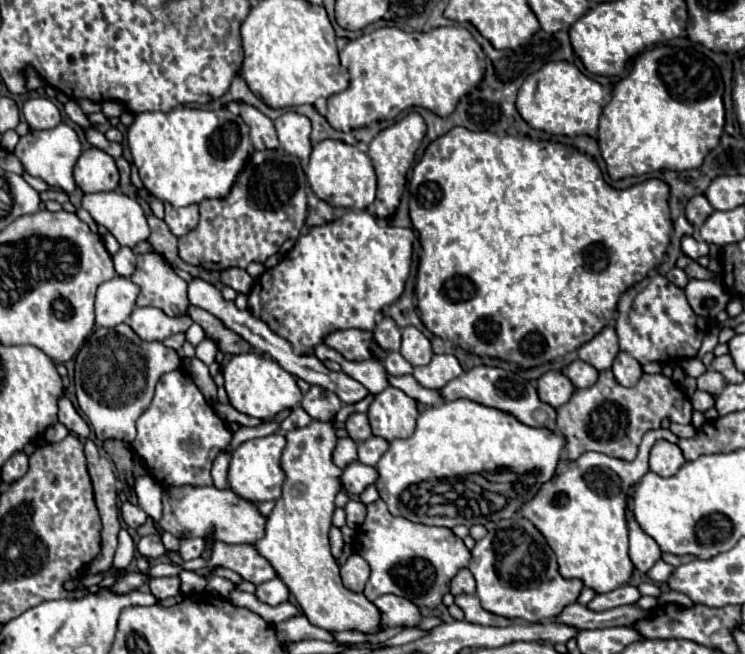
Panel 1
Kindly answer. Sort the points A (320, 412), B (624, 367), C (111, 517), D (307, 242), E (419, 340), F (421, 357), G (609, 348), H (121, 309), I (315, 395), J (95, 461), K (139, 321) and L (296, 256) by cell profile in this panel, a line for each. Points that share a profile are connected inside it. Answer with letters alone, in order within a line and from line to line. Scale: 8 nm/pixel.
A I
B
C J
D L
E F
G
H
K

